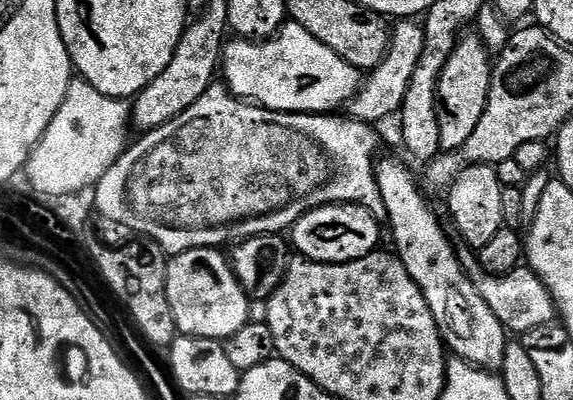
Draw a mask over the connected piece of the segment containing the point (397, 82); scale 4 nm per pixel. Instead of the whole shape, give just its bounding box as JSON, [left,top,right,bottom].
[349,18,423,124]

